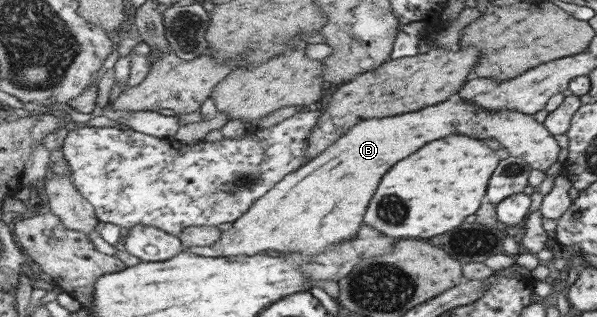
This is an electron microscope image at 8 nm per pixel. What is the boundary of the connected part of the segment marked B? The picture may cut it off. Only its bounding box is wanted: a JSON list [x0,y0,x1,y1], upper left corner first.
[190,95,565,257]

